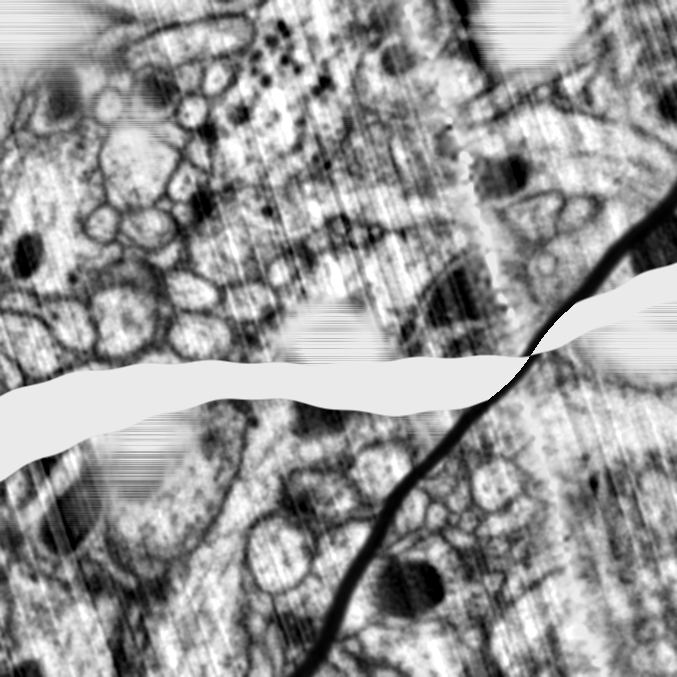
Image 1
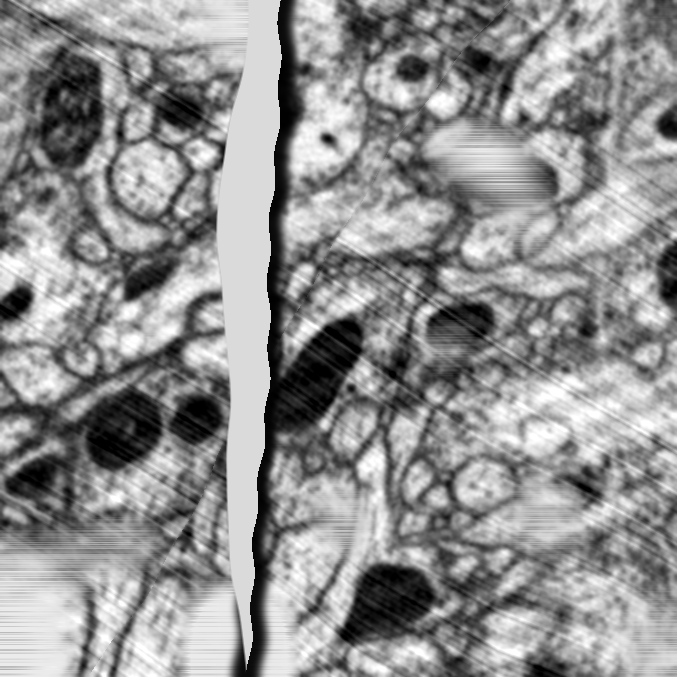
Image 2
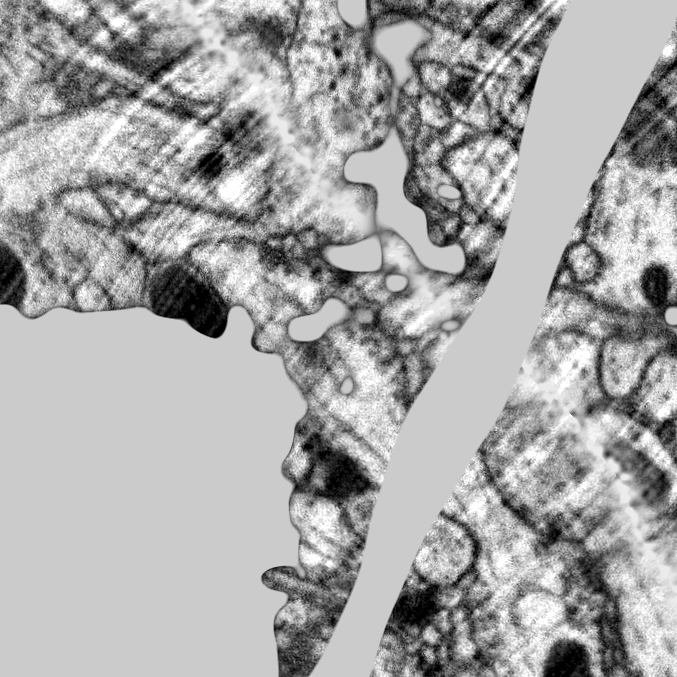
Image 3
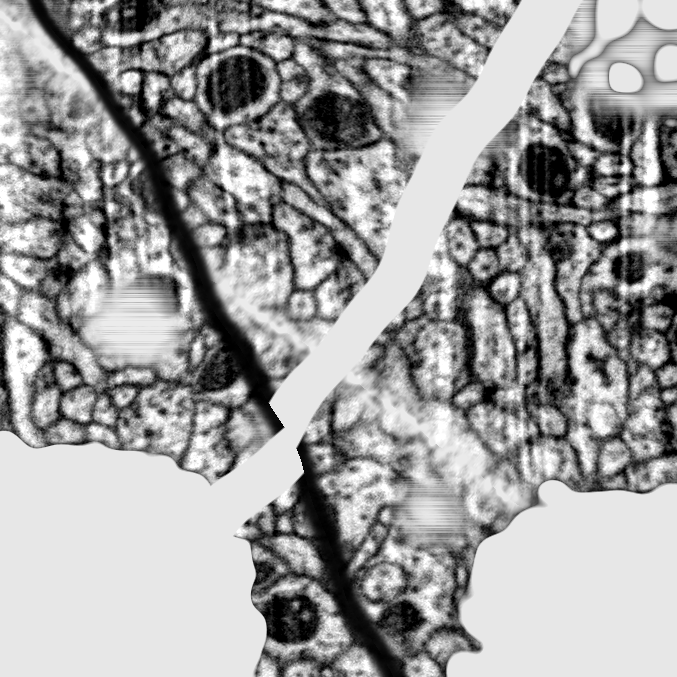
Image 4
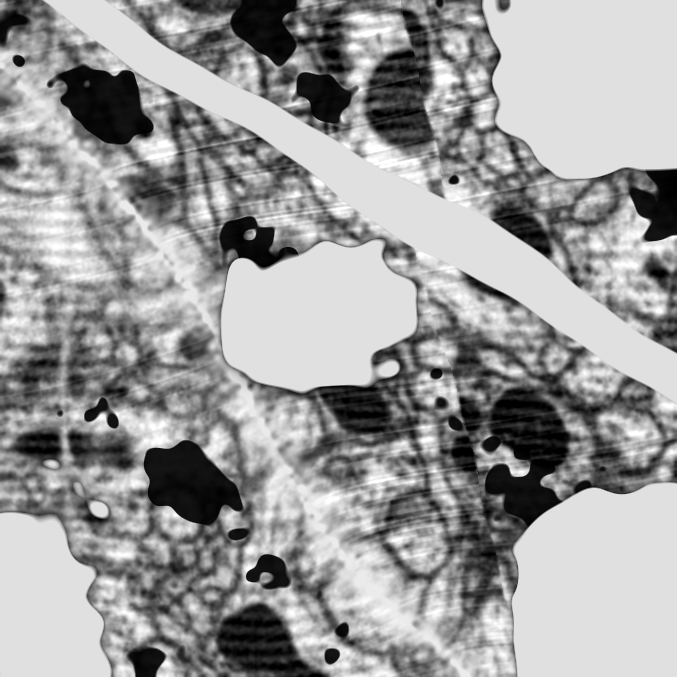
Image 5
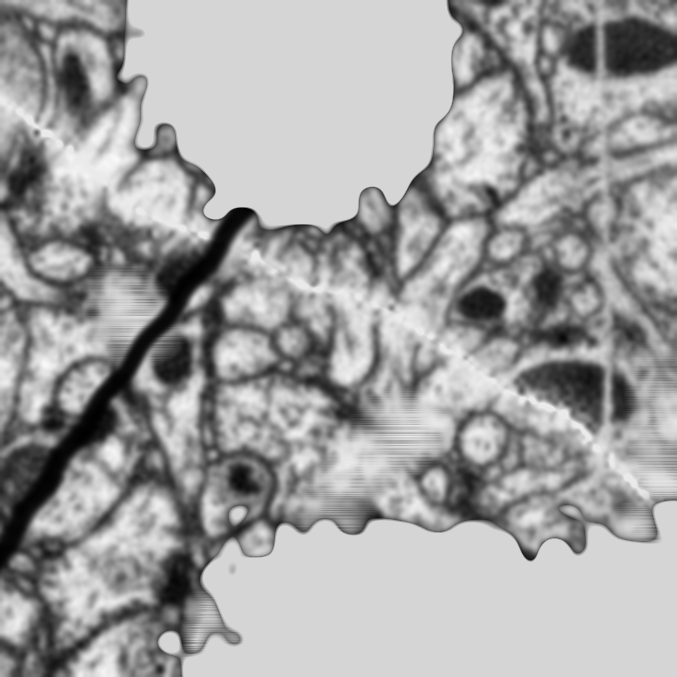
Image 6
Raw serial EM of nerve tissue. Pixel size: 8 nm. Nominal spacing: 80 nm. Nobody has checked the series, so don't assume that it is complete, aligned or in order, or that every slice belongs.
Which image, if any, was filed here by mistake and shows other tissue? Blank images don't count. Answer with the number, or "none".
4

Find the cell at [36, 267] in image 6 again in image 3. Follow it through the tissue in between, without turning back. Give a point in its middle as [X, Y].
[584, 262]

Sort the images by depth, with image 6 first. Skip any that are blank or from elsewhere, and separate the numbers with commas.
6, 5, 2, 1, 3

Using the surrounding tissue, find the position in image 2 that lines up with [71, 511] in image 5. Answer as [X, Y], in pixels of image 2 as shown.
[611, 478]

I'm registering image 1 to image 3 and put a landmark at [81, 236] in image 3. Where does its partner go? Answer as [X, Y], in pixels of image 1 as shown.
[597, 242]

